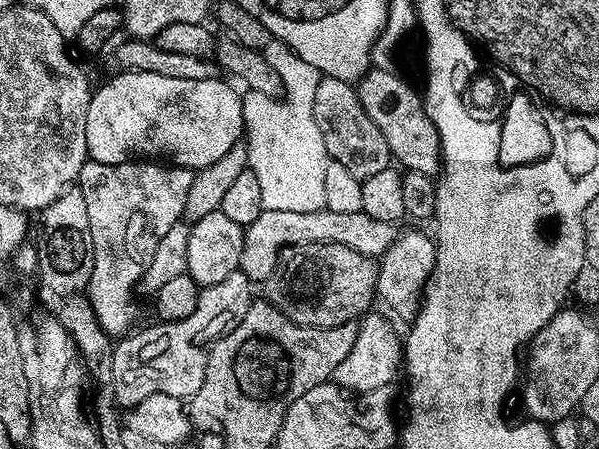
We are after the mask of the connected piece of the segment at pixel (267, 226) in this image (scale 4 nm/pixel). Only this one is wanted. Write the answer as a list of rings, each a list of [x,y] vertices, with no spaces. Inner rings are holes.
[[[327,208],[318,209],[315,213],[264,209],[260,217],[253,219],[253,223],[244,228],[239,269],[253,283],[266,282],[267,276],[277,268],[284,250],[288,247],[316,245],[318,241],[353,247],[353,251],[361,251],[361,255],[378,259],[385,251],[389,251],[396,236],[394,224],[370,218],[363,212],[341,215],[341,211],[329,211]]]

